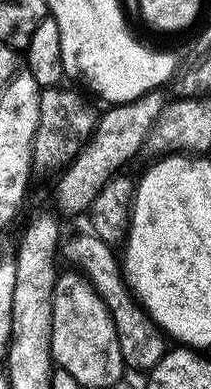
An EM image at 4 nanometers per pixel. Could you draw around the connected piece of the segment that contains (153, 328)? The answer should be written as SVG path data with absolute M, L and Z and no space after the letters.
M84 231L80 237L73 238L68 245L66 242L65 253L66 249L69 260L84 265L84 267L79 267L85 270L85 275L90 278L92 287L98 291L101 299L107 304L107 310L111 312L111 318L117 327L124 366L128 370L143 369L142 371L150 371L167 353L169 341L163 330L159 328L158 323L136 300L135 294L127 285L123 266L116 250L90 231Z

